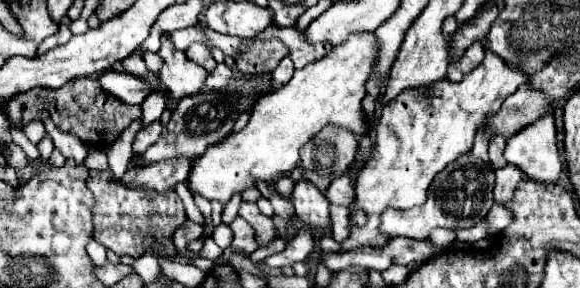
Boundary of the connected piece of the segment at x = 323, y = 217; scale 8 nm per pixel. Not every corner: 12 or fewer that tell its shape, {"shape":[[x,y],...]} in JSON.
{"shape":[[307,179],[293,191],[297,217],[309,227],[327,229],[327,197]]}

